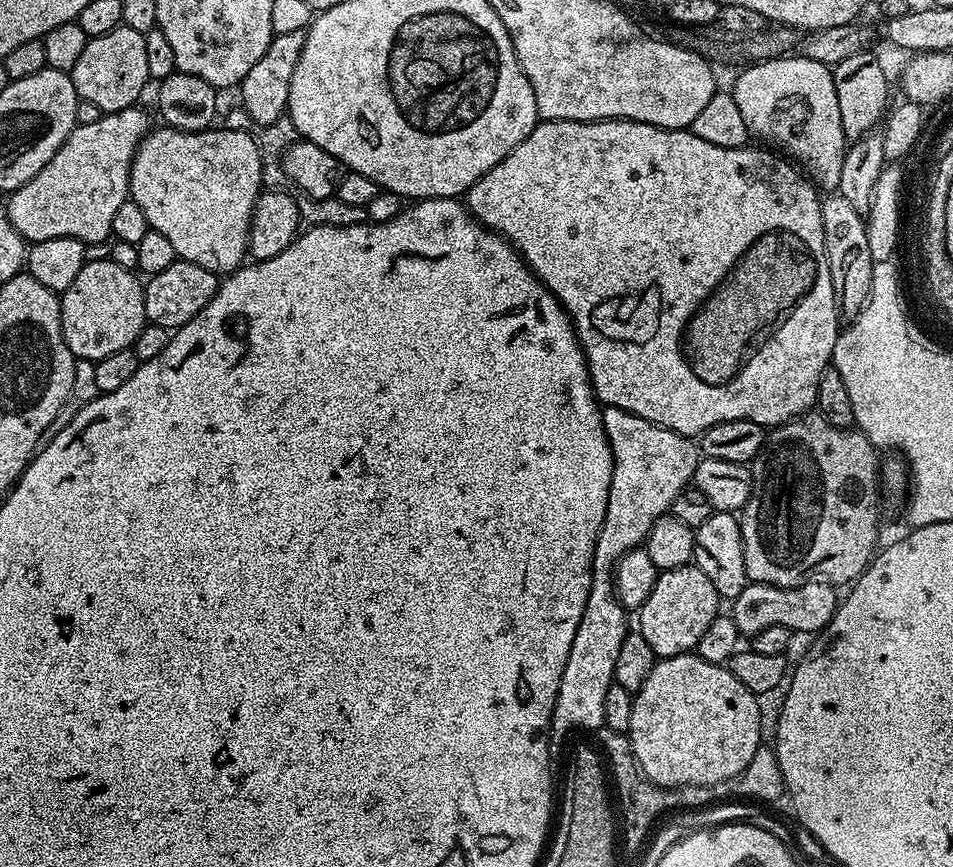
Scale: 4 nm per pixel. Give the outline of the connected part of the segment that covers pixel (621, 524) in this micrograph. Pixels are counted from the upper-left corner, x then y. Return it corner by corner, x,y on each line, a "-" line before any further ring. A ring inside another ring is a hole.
605,407
601,411
602,426
612,451
612,477
610,478
610,494
606,502
605,518
602,530
596,539
596,549
592,559
592,585
586,598
586,606
582,610
582,622
578,622
578,630
574,634
574,646
570,646
570,658
566,658
566,670
562,674
560,693
554,702
554,714
550,725
550,743
548,759
556,762
560,751
564,748
564,739
571,732
581,728
584,732
595,733
604,727
604,707
606,706
606,690
614,683
614,662
618,662
618,650
630,630
629,613
620,604
616,596
616,565
627,554
641,547
650,534
650,526
658,522
658,518
669,515
674,498
683,488
693,483
696,468
700,465
702,453
695,439
680,436
674,430
658,426
646,418
638,418
632,412
621,408

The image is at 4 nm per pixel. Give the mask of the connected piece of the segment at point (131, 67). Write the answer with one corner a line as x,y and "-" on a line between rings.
121,26
110,30
110,34
91,37
78,62
74,62
70,75
77,97
94,102
101,114
133,107
139,101
136,99
143,94
144,87
150,84
144,33

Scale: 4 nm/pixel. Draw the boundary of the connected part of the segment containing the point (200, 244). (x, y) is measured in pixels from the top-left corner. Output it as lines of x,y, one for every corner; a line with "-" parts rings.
159,126
160,128
153,127
149,131
148,135
144,137
140,142
140,149
136,151
136,157
132,160
132,169
130,170
130,182
128,183
128,191
130,193
130,198
138,207
141,208
142,214
146,214
146,222
148,223
149,229
158,234
162,234
169,240
170,246
174,246
177,257
179,259
185,260
186,262
194,262
194,266
202,266
202,270
210,270
217,274
231,274
236,271
237,268
241,267
245,263
246,257
248,256
248,231
252,225
252,211
256,205
256,199
260,197
262,191
262,185
264,179
262,178
262,162
260,161
260,145
258,143
257,137
253,135
251,131
240,131
238,129
228,129
225,126
213,126
202,130
201,132
183,132
177,128
170,128
167,126

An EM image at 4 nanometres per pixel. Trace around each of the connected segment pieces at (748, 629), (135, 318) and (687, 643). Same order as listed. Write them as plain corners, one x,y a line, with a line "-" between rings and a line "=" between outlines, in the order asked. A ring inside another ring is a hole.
819,578
815,580
807,580
804,584
799,584
797,588
779,588
773,584
754,584
749,582
742,590
742,594
738,594
736,600
731,601
730,615
734,626
738,626
741,637
751,638
759,634
762,630
766,630
766,626
786,626
793,634
800,632
812,632
811,634
819,634
825,626
832,620
833,614
836,613
838,603
837,589
829,584
827,580
=
92,258
78,270
74,282
59,293
62,338
77,360
97,361
132,347
146,323
144,284
139,278
133,269
118,266
111,258
=
692,564
674,570
663,570
657,575
654,590
650,590
650,598
646,598
646,602
638,609
638,630
642,638
646,638
650,650
654,650
657,658
680,656
695,649
698,638
702,638
702,633
710,627
710,622
714,622
714,618
721,611
720,604
722,605
722,598
714,590
710,578
706,578
706,574
702,574
702,570

